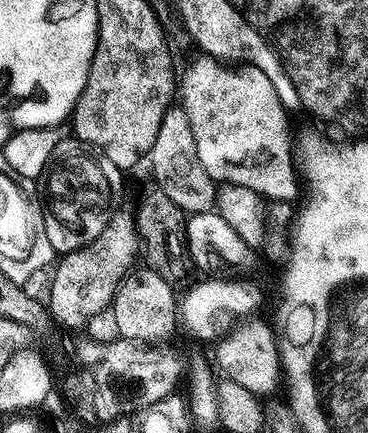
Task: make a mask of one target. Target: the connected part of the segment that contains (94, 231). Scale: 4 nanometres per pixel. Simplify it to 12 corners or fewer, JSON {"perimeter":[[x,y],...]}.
{"perimeter":[[75,139],[60,140],[45,177],[63,255],[120,212],[124,170]]}

